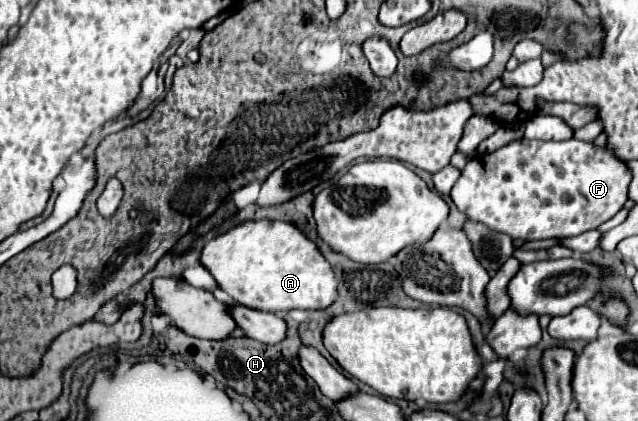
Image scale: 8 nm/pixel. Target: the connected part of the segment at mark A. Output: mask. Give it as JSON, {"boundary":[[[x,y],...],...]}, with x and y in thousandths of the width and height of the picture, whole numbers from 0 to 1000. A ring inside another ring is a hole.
{"boundary":[[[379,527],[323,570],[313,622],[367,717],[389,732],[414,741],[451,741],[461,732],[502,736],[527,713],[527,656],[520,656],[520,637],[502,608],[492,575],[451,527]]]}

